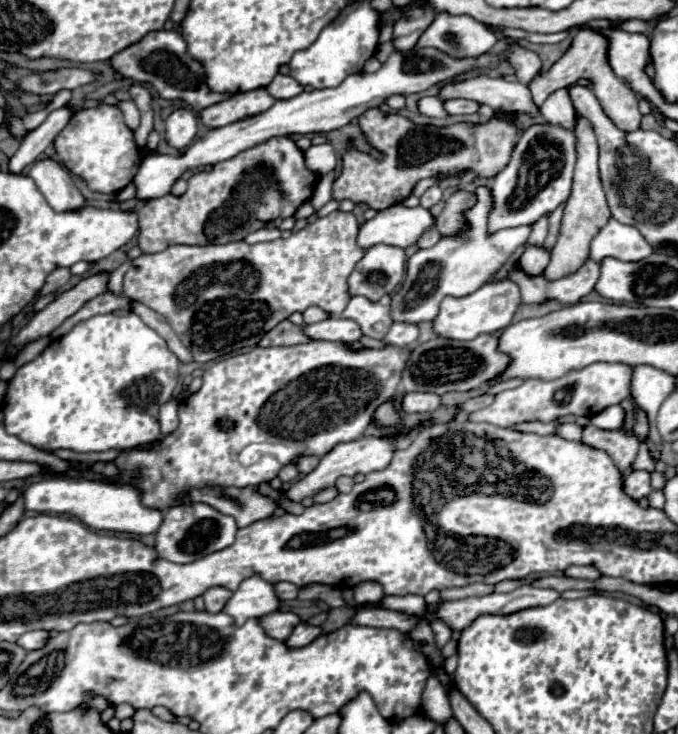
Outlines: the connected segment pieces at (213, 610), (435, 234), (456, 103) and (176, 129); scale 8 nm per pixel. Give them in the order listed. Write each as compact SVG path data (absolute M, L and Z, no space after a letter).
M216 586L216 588L210 588L204 592L204 604L206 604L206 612L208 614L218 614L224 610L226 602L230 600L232 592L228 588L222 588L222 586Z
M432 224L420 238L418 238L418 248L430 248L430 246L434 246L436 242L440 240L440 232L438 232L438 228L436 228L436 224Z
M446 100L444 110L448 114L474 114L478 110L478 104L472 100Z
M178 108L166 118L166 142L178 150L184 150L196 136L198 118L190 108Z

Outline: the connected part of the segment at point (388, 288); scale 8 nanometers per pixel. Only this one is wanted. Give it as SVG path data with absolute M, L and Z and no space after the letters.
M378 244L366 250L364 258L356 264L356 270L348 278L350 296L366 296L368 300L380 300L384 294L392 294L402 282L406 270L406 256L402 248Z

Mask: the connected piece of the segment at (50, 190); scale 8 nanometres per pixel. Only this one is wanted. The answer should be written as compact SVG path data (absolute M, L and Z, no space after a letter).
M52 160L34 162L30 166L28 176L36 182L36 186L44 194L46 202L56 212L78 212L78 208L86 206L84 196L74 186L68 172L64 168L60 168L56 162L52 162Z

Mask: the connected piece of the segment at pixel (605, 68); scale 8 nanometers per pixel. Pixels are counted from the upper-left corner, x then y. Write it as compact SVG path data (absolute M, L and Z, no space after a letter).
M578 30L578 34L572 38L570 48L564 52L564 56L554 62L554 66L548 72L538 74L530 84L530 94L534 96L534 104L542 104L548 94L552 94L558 88L568 88L570 84L578 82L580 78L588 78L594 84L594 94L600 100L602 110L606 112L606 116L624 132L634 132L640 128L640 120L642 114L638 110L638 96L634 90L630 90L630 86L624 80L618 80L618 76L612 72L612 68L608 66L606 60L606 38L594 30Z

